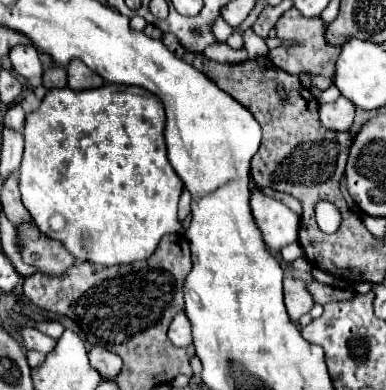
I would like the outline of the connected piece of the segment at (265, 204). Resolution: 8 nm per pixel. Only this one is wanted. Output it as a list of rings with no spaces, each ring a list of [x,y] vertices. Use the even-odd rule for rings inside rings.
[[[255,187],[251,192],[250,207],[255,216],[255,224],[271,252],[281,252],[285,246],[297,240],[299,216],[291,212],[283,202],[273,200]]]

